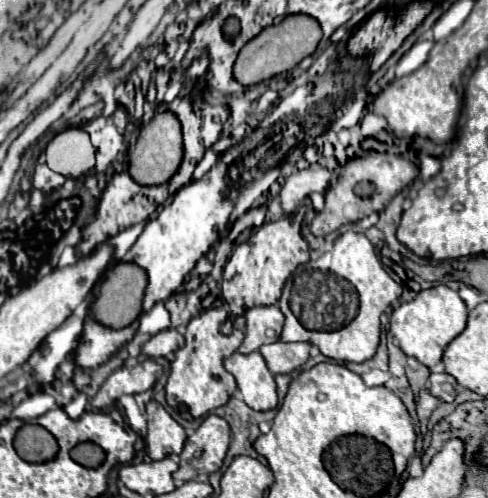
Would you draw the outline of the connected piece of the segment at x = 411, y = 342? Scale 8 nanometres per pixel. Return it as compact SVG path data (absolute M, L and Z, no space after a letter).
M440 284L416 294L414 300L398 306L390 316L390 332L398 340L406 356L416 358L424 366L432 368L442 360L446 346L462 334L468 320L468 308L456 290Z

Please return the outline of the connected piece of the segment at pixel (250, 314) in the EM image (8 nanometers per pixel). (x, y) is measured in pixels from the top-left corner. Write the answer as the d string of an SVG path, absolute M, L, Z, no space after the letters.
M276 304L250 308L250 310L246 310L244 316L246 316L246 338L240 346L242 354L250 354L250 352L258 350L260 346L272 342L272 338L266 336L268 330L274 330L276 334L282 332L284 314L280 312L280 308Z

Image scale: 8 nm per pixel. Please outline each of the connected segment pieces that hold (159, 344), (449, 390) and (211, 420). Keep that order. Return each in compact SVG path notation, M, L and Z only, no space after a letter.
M168 328L168 330L154 334L142 346L142 352L150 358L158 358L158 356L166 356L170 352L176 352L180 346L184 346L184 336L176 328Z
M446 372L430 374L430 386L428 386L428 390L430 390L432 396L436 396L442 402L454 402L454 398L456 398L456 386L458 386L456 380L450 374L446 374Z
M208 414L200 428L192 436L188 436L184 444L176 480L186 482L200 474L212 474L220 470L228 444L230 444L230 426L226 418L218 414Z

